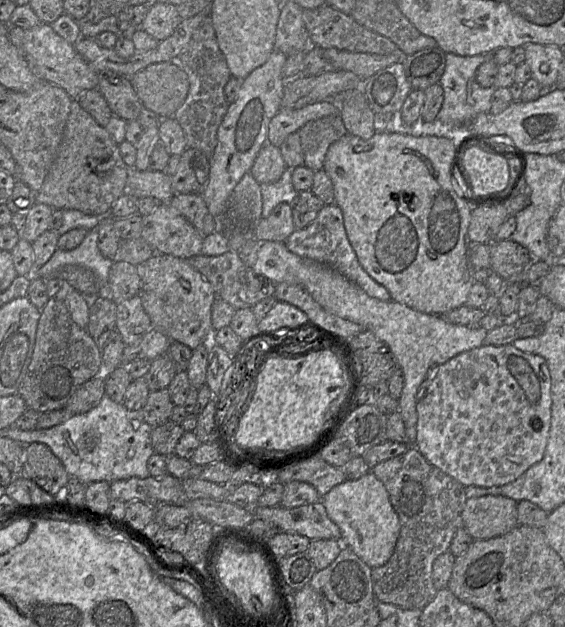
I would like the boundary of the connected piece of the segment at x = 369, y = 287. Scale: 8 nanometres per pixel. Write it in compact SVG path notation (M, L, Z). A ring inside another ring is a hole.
M335 203L324 205L308 226L300 230L294 230L284 244L290 252L300 257L314 260L335 269L358 285L370 297L381 301L391 300L389 291L376 282L359 263L345 231L342 211Z

